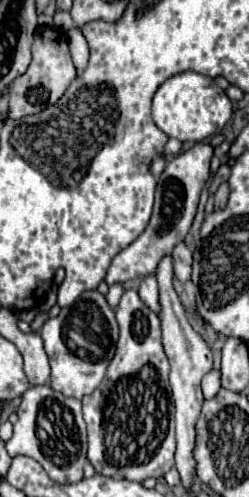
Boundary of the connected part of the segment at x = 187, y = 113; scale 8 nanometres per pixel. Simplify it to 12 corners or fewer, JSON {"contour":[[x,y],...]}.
{"contour":[[169,77],[151,109],[181,143],[221,133],[233,105],[211,77]]}

